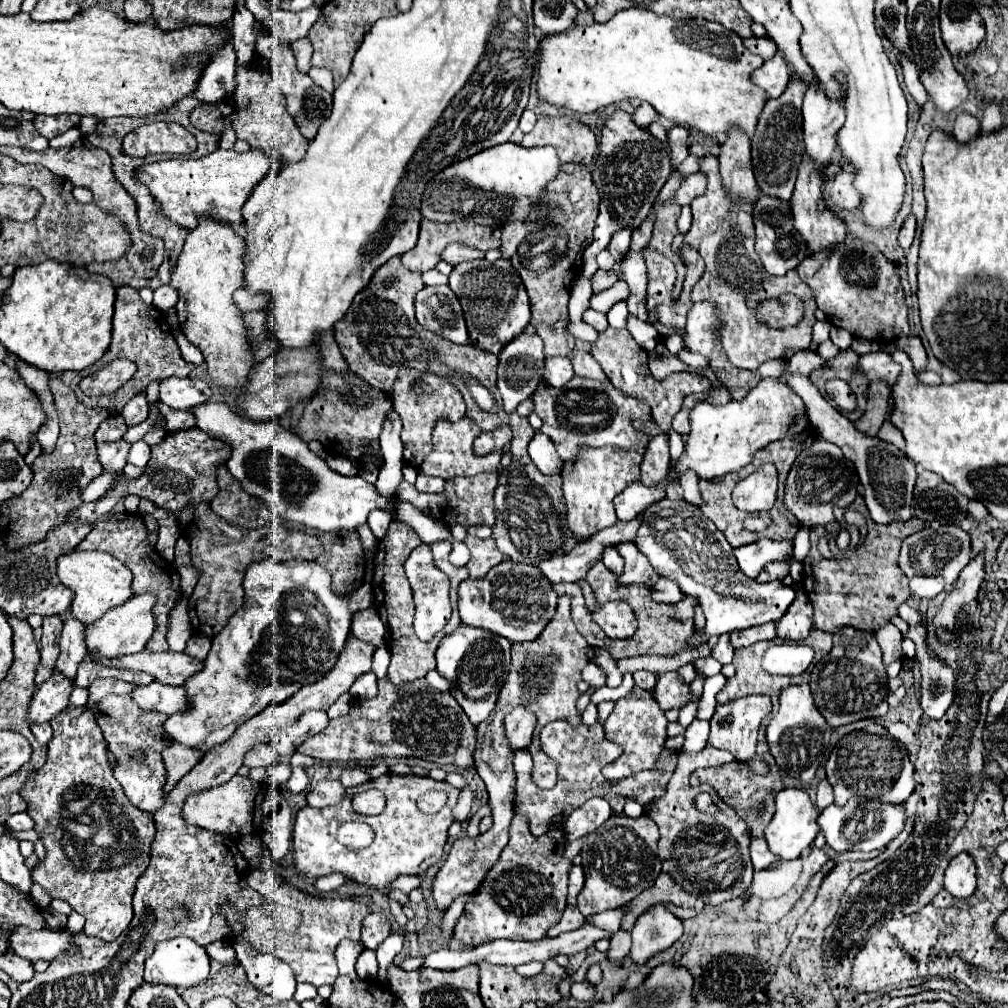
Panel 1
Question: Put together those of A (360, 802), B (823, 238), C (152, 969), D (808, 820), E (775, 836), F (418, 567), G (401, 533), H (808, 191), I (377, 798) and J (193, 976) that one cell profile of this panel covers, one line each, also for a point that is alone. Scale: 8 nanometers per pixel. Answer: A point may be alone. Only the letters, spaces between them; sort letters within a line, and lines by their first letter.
A I
B H
C J
D E
F
G

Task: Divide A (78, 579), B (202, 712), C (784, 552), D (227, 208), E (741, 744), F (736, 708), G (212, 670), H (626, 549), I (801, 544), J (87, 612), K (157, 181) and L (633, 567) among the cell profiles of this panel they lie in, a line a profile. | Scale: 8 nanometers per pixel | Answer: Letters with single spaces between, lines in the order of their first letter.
A J
B G
C
D K
E F
H L
I

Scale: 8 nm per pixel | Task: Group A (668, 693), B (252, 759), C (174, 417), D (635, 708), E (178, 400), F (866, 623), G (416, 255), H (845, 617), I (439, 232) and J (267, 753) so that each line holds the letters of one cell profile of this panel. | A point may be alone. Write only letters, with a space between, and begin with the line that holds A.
A
B J
C
D
E
F H
G I

